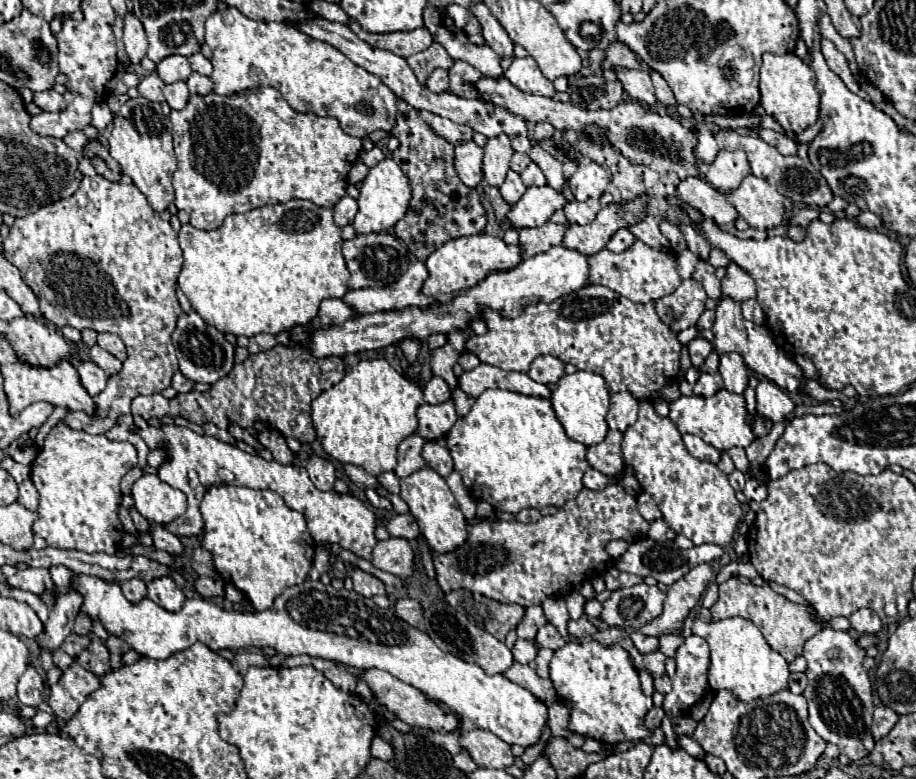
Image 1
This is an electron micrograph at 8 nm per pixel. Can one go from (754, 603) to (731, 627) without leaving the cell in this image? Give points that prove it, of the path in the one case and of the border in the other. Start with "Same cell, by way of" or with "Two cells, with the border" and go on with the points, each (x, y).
Two cells, with the border (712, 621), (717, 622), (736, 616), (750, 620), (762, 632), (768, 646), (772, 650), (779, 652), (786, 659), (786, 662), (789, 663)

